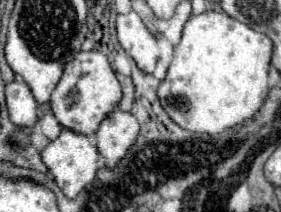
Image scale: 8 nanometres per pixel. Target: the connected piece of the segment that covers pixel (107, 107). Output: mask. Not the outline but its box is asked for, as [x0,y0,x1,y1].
[50,50,122,136]

